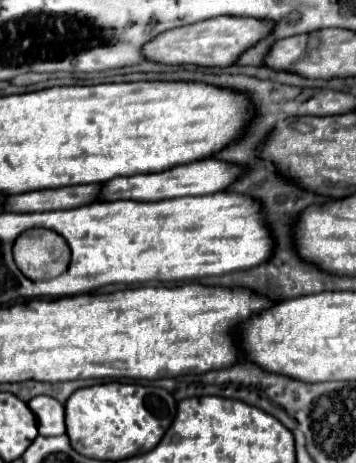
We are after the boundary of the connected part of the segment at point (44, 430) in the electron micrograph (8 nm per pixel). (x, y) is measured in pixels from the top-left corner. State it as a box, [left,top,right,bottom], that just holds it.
[28,396,66,436]

